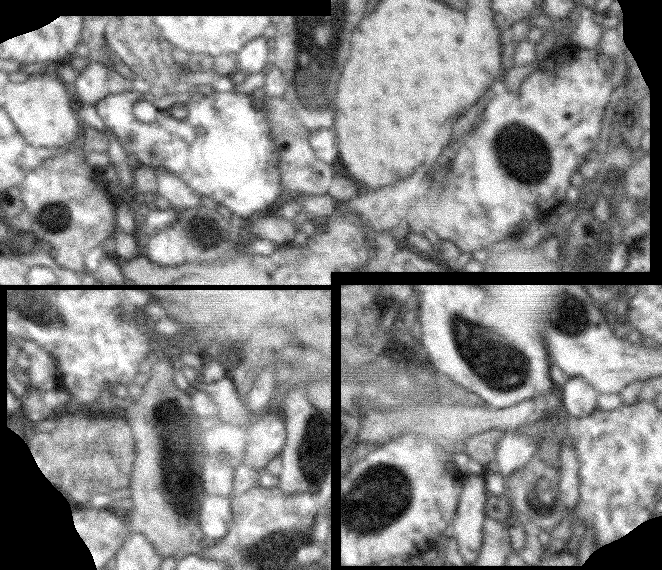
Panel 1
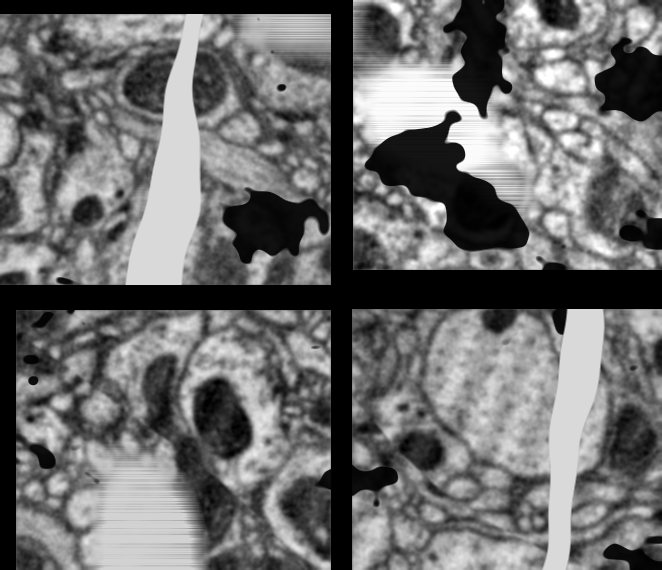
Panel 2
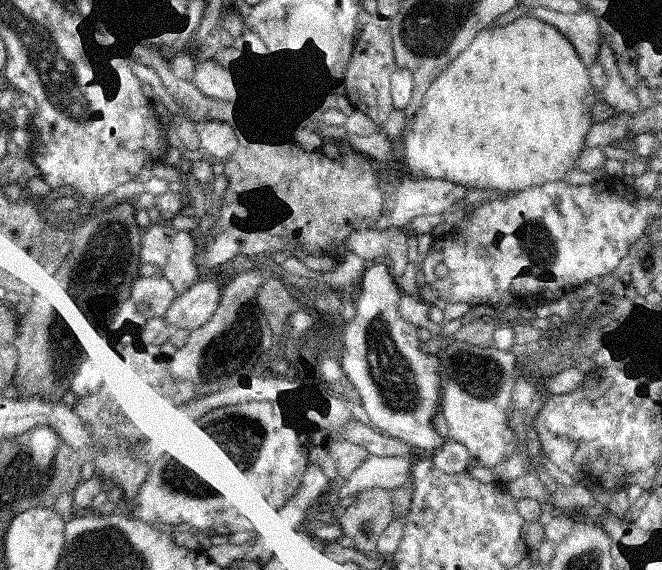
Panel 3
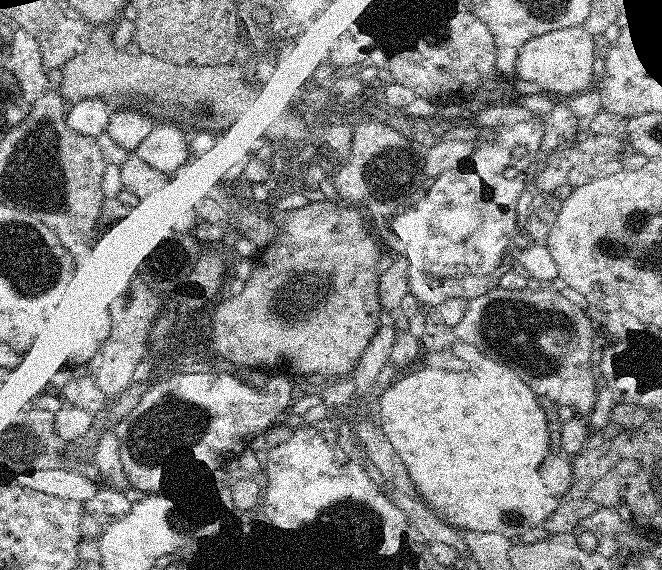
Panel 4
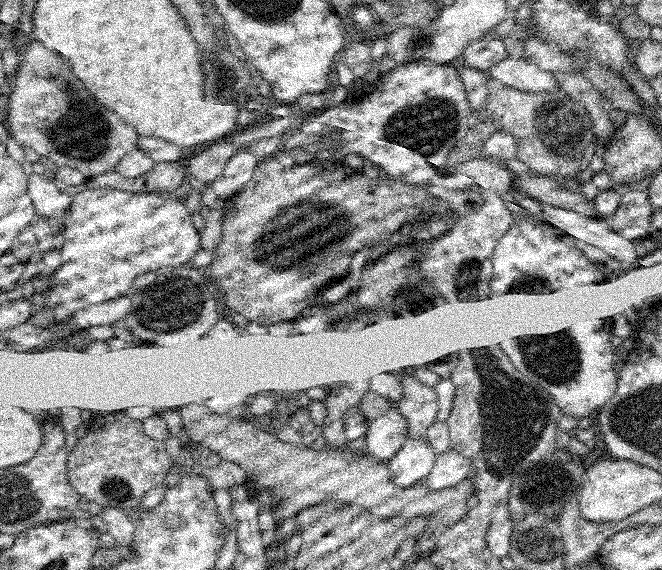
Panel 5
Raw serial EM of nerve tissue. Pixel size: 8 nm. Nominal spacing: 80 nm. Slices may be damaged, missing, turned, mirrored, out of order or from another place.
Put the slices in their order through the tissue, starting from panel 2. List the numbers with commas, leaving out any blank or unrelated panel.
2, 5, 4, 1, 3

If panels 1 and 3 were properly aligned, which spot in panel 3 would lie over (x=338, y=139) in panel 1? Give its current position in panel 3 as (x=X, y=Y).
(x=412, y=112)

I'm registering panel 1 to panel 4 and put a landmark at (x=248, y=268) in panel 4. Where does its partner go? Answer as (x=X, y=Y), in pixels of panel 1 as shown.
(x=302, y=359)

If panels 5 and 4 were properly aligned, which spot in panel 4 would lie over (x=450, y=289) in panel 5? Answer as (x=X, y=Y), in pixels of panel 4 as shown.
(x=143, y=275)

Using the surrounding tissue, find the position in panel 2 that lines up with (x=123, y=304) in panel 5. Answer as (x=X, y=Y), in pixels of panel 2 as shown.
(x=120, y=74)

